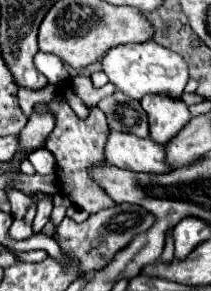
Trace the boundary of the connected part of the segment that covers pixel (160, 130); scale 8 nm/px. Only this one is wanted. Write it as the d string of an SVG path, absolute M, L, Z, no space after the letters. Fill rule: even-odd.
M144 96L140 104L148 112L150 138L158 144L166 144L192 118L188 106L182 100L170 100L170 96Z

